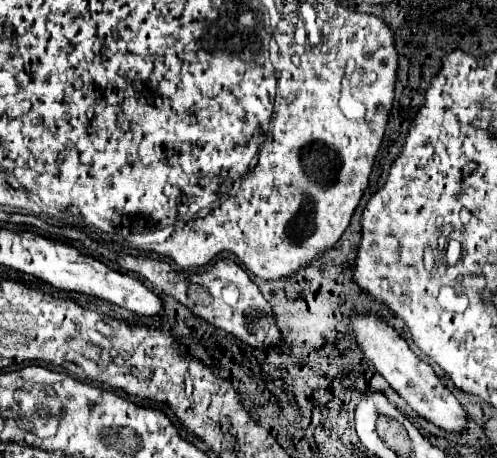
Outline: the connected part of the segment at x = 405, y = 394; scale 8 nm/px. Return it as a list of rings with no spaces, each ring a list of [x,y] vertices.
[[[354,314],[350,318],[350,326],[356,334],[358,346],[364,352],[364,356],[376,366],[376,372],[410,404],[412,410],[416,410],[422,418],[446,432],[460,434],[468,430],[468,414],[462,408],[462,404],[450,390],[446,390],[442,380],[434,374],[432,366],[422,362],[392,326],[388,326],[376,314]]]

